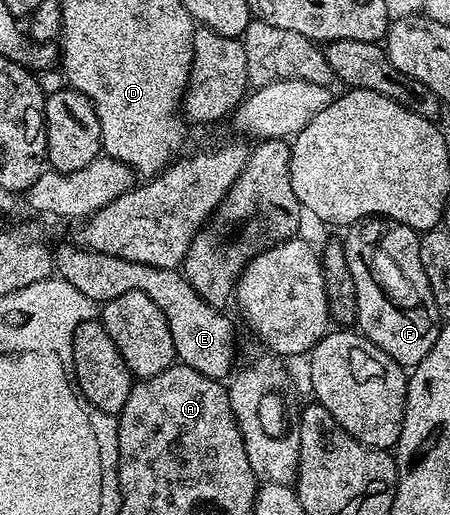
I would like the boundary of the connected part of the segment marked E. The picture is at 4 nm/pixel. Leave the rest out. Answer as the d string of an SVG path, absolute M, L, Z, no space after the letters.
M62 244L54 250L55 273L60 278L74 285L78 292L97 304L109 302L126 292L145 292L166 316L166 324L170 324L170 340L174 340L176 358L183 365L202 372L202 376L217 380L227 379L233 373L237 365L236 330L232 327L231 320L224 310L216 310L212 305L206 304L179 269L135 264L134 261L94 253L70 244Z

